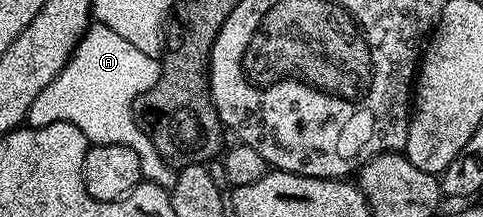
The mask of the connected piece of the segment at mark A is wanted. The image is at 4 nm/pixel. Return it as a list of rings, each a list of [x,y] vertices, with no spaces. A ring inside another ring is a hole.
[[[90,25],[74,48],[69,62],[31,104],[28,125],[50,126],[66,122],[75,124],[75,128],[79,128],[90,143],[99,146],[123,144],[139,156],[142,179],[168,188],[173,184],[174,167],[161,159],[155,144],[151,144],[149,137],[136,124],[131,125],[134,100],[140,94],[146,94],[160,75],[161,63],[157,58],[147,56],[147,52],[139,52],[135,44],[123,40],[123,36],[119,36],[119,32],[111,32],[111,28]]]

